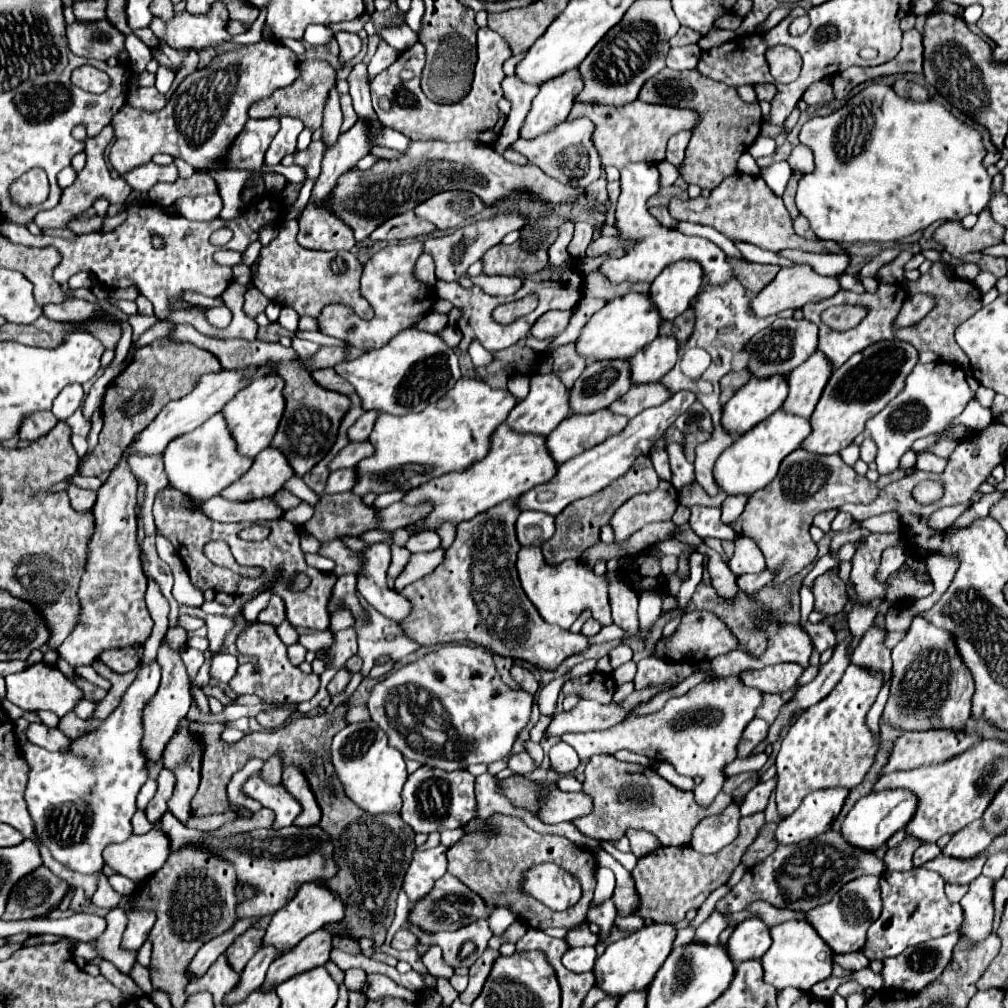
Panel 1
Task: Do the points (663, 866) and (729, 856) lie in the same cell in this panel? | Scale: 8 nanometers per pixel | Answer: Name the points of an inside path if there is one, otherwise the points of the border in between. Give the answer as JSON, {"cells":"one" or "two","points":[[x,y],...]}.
{"cells":"one","points":[[692,873]]}

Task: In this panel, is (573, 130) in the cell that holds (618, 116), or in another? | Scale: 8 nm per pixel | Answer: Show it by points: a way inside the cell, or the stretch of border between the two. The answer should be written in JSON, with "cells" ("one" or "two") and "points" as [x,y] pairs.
{"cells":"two","points":[[567,120],[573,121],[586,118],[592,121],[593,133],[591,140],[598,152],[602,166]]}

